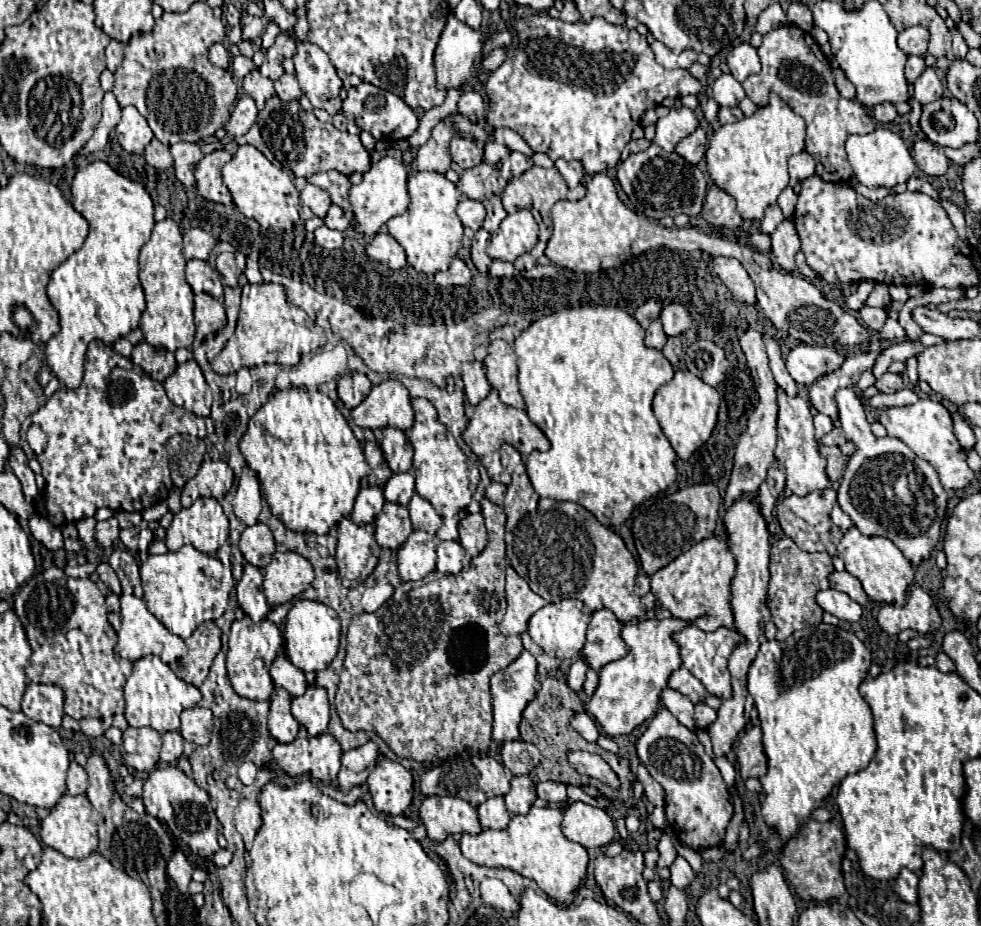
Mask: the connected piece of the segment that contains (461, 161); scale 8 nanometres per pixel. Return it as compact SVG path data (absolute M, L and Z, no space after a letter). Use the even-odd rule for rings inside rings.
M454 136L450 140L450 154L452 154L452 160L462 170L468 170L468 168L478 166L482 162L482 148L476 142L470 142L460 136Z

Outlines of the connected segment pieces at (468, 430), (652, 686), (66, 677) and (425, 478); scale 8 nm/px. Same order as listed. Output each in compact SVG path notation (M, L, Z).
M490 390L490 394L478 404L474 406L474 414L468 422L468 426L464 428L464 434L462 434L464 442L470 446L470 450L482 460L484 468L488 470L488 476L492 480L498 480L504 485L511 483L511 476L505 470L500 474L500 454L498 454L498 448L502 442L508 442L512 446L516 446L516 450L520 450L524 456L534 452L534 450L548 450L550 442L548 438L542 434L542 430L532 424L528 414L524 410L516 410L512 406L506 406L500 398L498 398L498 392L496 390Z
M650 618L638 624L624 626L622 640L628 644L628 654L620 660L608 662L600 670L598 688L586 706L586 710L598 720L598 724L608 736L614 738L630 734L636 726L656 714L660 706L660 694L668 686L670 674L682 666L680 648L674 640L674 634L686 626L690 626L690 622L680 618Z
M52 566L42 574L32 576L14 598L14 610L28 634L32 656L26 666L26 676L32 682L56 682L64 686L66 702L64 712L74 720L82 718L106 718L124 712L124 696L122 688L132 674L132 662L124 658L116 658L116 632L108 622L108 608L104 604L104 596L98 586L90 578L70 578L64 570Z
M414 398L412 410L416 414L416 422L406 432L406 436L414 448L412 470L416 476L416 492L434 506L438 516L446 518L436 536L443 541L456 541L458 540L458 518L452 518L452 516L456 516L458 510L470 504L472 494L476 492L480 482L478 468L456 446L456 440L452 438L452 434L444 430L444 424L438 420L436 408L430 402L424 402L424 398Z

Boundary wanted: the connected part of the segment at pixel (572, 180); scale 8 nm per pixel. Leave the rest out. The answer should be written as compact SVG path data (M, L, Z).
M556 160L556 168L560 170L562 178L566 180L568 188L576 188L582 180L584 180L584 168L582 168L582 162L568 162L568 160Z

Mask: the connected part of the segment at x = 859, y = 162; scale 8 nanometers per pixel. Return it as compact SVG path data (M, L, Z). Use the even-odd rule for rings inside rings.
M876 128L870 134L850 136L846 142L846 152L848 152L848 160L854 170L854 178L868 188L878 188L878 186L894 188L896 184L908 182L908 178L916 170L916 164L910 156L906 144L902 142L902 138L898 134L894 134L888 128Z

